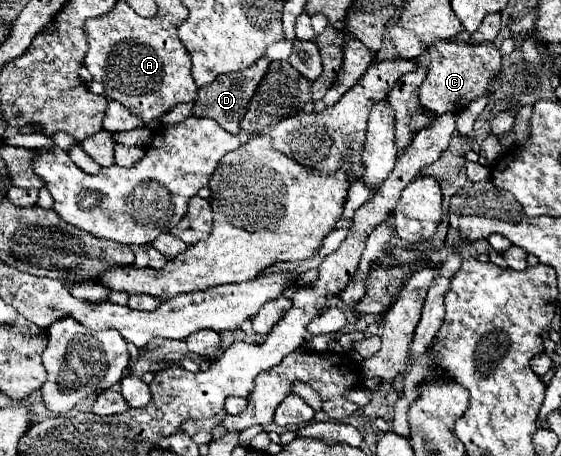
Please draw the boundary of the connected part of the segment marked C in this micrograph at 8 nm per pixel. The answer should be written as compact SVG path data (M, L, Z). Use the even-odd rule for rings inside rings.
M441 40L429 48L431 62L427 66L427 78L419 88L419 104L423 110L441 116L445 112L461 112L471 100L485 96L489 92L491 78L501 70L501 54L491 42L479 46L457 44L451 40Z

